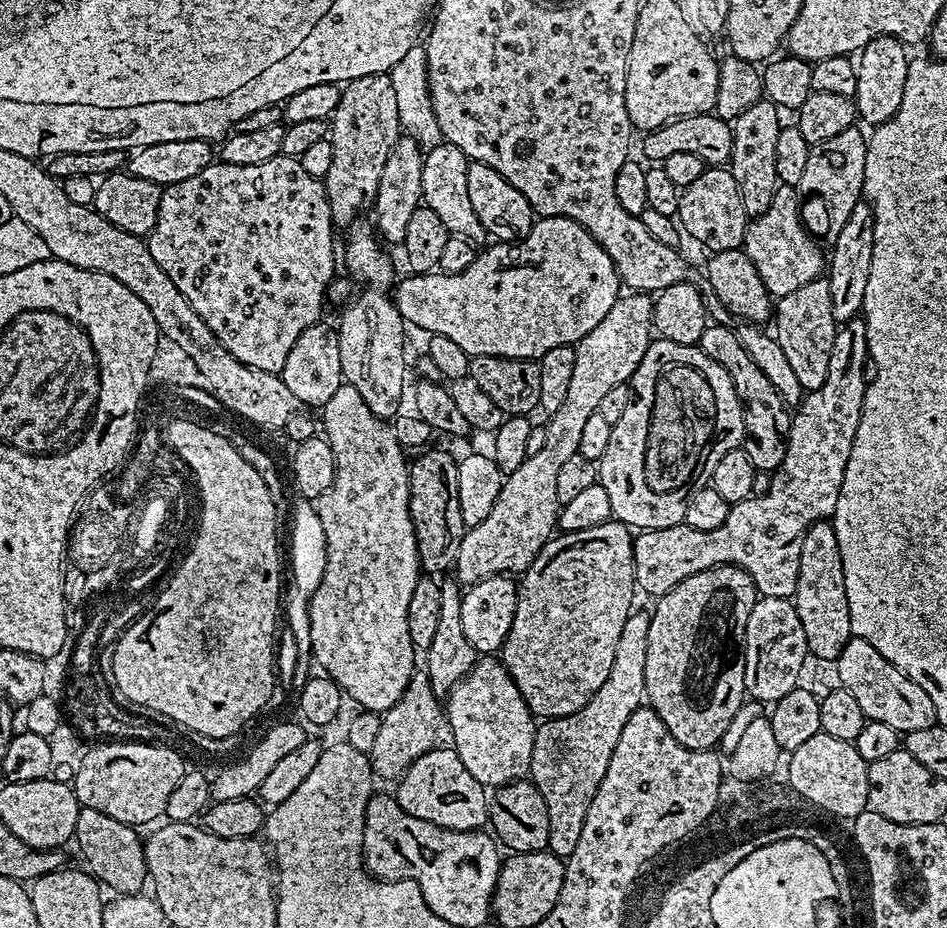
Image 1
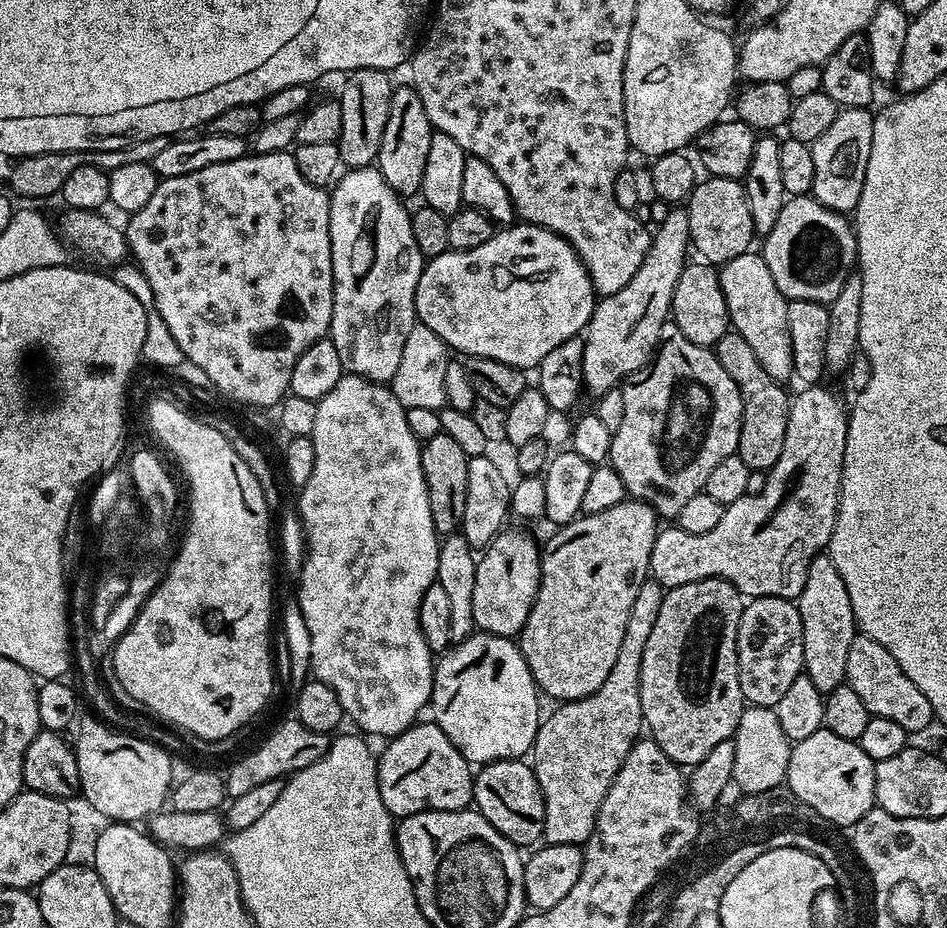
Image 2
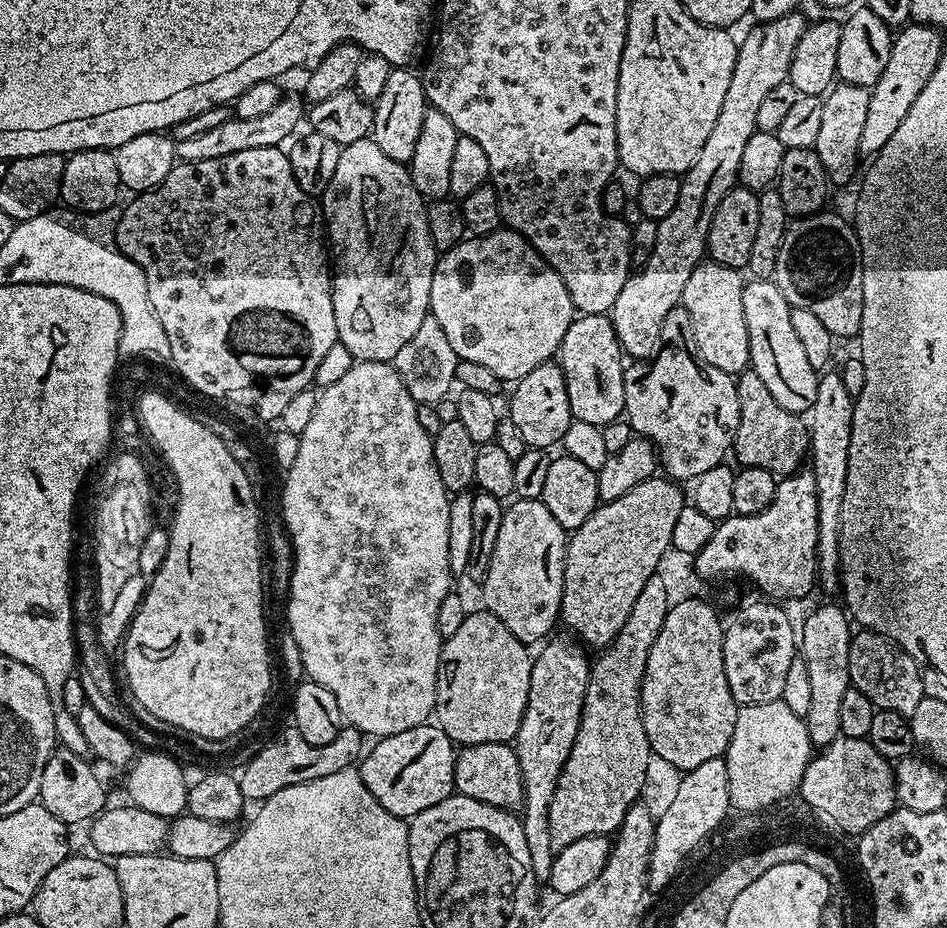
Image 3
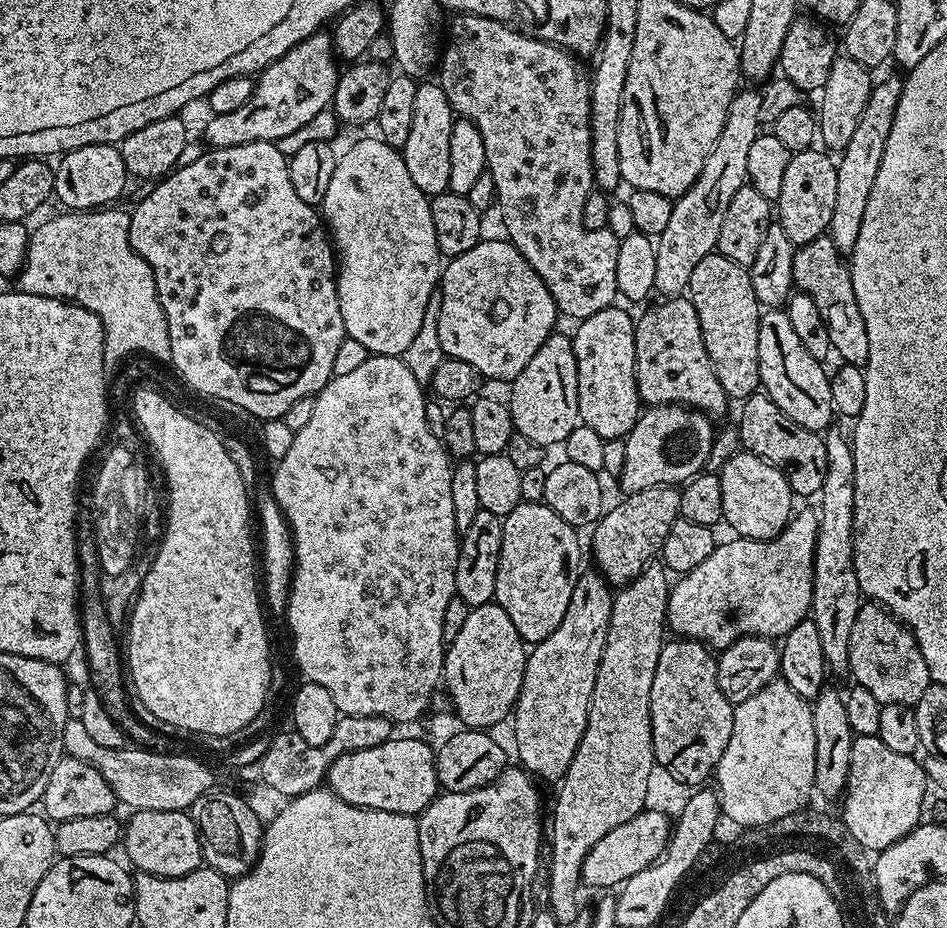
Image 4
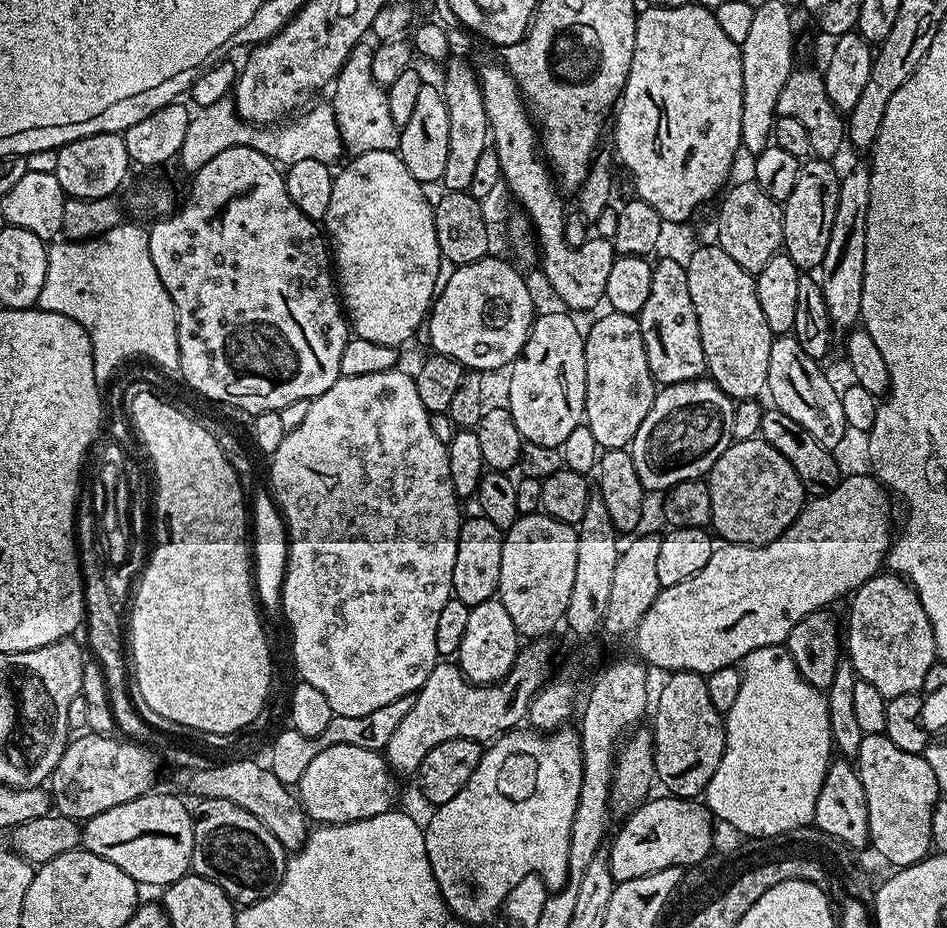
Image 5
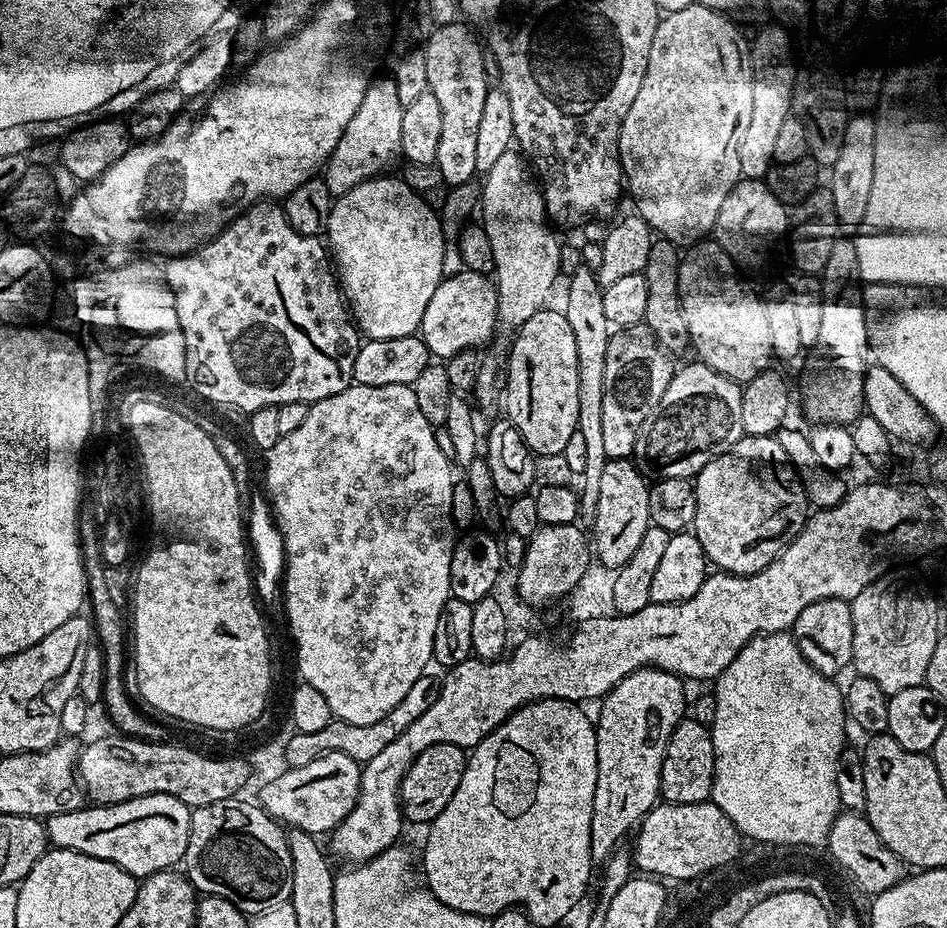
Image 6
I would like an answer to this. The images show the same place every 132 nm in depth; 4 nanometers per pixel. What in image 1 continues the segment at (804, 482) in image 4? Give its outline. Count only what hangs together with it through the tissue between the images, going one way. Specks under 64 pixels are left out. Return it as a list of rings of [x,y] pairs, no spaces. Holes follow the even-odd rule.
[[[709,323],[707,328],[702,330],[702,338],[699,345],[702,354],[706,354],[734,382],[734,390],[738,394],[740,403],[744,405],[744,442],[743,447],[746,454],[750,454],[750,462],[754,462],[756,471],[773,473],[779,468],[781,462],[786,458],[786,446],[788,435],[792,425],[792,412],[789,405],[782,402],[778,390],[770,386],[770,378],[758,370],[758,362],[746,354],[746,346],[738,342],[738,334],[735,327],[728,324]]]

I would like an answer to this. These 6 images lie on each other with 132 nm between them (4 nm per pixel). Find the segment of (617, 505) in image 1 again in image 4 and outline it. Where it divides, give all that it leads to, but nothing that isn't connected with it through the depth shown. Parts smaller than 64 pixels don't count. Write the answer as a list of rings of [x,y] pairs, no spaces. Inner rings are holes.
[[[684,294],[659,302],[636,320],[636,385],[641,401],[648,406],[687,404],[713,417],[722,415],[730,401],[706,354],[698,310]]]

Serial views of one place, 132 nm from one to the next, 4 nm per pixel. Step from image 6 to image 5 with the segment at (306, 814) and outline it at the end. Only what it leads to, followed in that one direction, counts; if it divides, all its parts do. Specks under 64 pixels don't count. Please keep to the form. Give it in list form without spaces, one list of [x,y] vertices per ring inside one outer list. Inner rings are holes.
[[[335,744],[321,748],[308,763],[298,785],[298,797],[309,821],[320,826],[349,824],[389,811],[396,800],[395,779],[381,753],[362,750],[362,746]]]

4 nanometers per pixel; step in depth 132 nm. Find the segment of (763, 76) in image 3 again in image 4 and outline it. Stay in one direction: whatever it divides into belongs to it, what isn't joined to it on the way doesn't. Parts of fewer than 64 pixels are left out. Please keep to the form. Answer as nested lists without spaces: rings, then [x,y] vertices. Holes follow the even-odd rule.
[[[737,91],[736,97],[732,100],[732,105],[726,118],[726,126],[722,126],[722,134],[718,134],[718,142],[714,150],[710,150],[710,158],[702,166],[702,174],[680,196],[675,197],[670,214],[670,222],[666,222],[666,230],[656,240],[656,286],[655,291],[661,292],[661,297],[679,296],[687,289],[690,282],[690,274],[694,274],[694,266],[702,262],[702,258],[713,255],[716,252],[718,242],[718,230],[722,230],[722,214],[726,214],[726,206],[730,206],[730,198],[738,194],[740,188],[745,187],[748,171],[746,161],[748,160],[750,145],[754,143],[754,138],[761,135],[762,125],[758,115],[760,105],[760,93]]]

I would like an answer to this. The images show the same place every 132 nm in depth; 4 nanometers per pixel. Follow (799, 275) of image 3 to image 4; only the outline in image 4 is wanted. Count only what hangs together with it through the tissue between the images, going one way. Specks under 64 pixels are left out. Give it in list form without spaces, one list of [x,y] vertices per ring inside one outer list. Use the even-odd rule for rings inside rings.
[[[825,234],[814,238],[814,242],[801,244],[794,254],[792,267],[792,283],[799,291],[814,298],[814,306],[818,306],[822,318],[826,322],[826,330],[830,330],[832,352],[840,355],[843,363],[863,366],[870,358],[870,338],[866,338],[866,322],[862,322],[862,310],[858,310],[858,298],[854,298],[854,282],[849,261],[834,246],[831,236]]]

